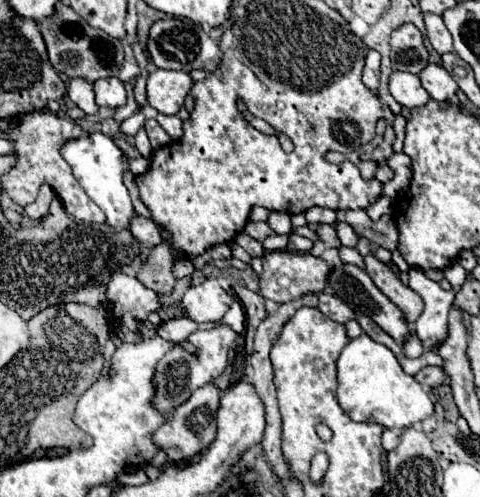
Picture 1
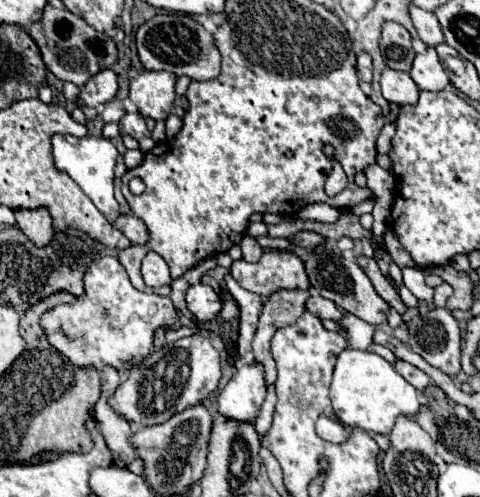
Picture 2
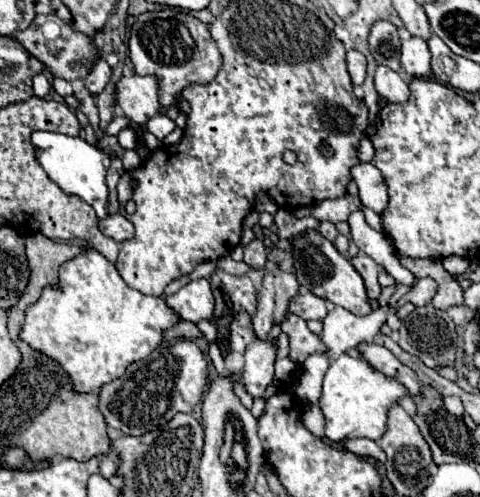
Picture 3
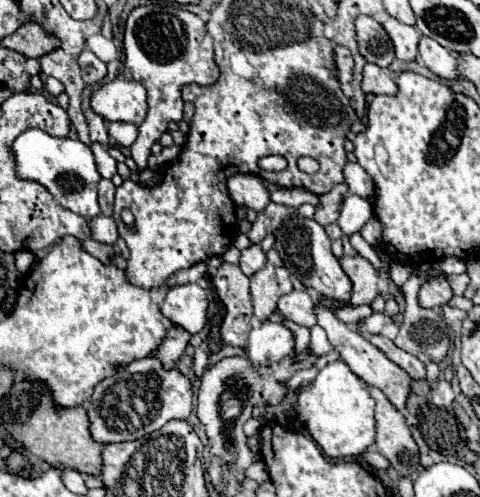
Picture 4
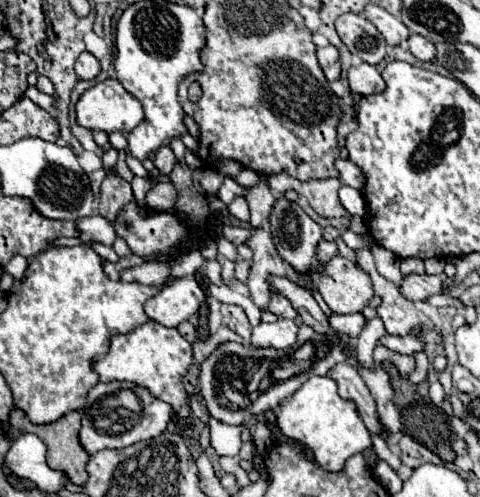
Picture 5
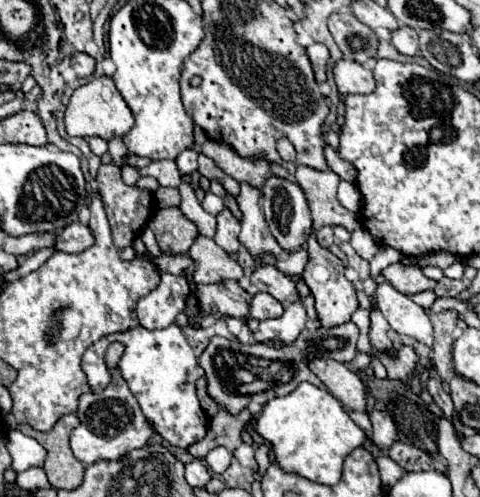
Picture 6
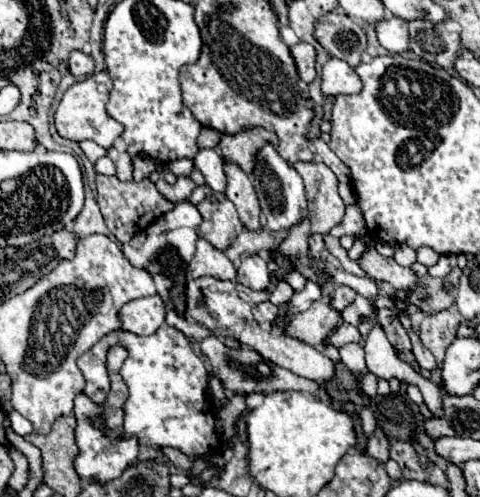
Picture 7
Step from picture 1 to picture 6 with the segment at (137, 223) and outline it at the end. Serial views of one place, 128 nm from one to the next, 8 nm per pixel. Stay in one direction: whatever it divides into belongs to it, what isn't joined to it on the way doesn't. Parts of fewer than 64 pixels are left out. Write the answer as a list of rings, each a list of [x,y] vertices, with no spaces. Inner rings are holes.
[[[72,222],[70,226],[64,228],[62,234],[58,234],[56,240],[56,248],[62,252],[84,252],[86,248],[90,248],[94,244],[94,234],[88,226],[80,224],[80,222]]]

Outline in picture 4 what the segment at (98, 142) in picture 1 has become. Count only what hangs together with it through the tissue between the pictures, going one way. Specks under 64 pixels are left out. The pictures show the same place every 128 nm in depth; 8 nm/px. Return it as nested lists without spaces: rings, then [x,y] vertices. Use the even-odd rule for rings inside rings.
[[[38,128],[22,132],[14,146],[16,154],[16,172],[24,180],[36,180],[64,204],[64,208],[84,216],[84,218],[94,218],[100,216],[98,208],[98,182],[100,182],[100,172],[94,162],[94,154],[88,144],[80,142],[78,138],[54,138]]]

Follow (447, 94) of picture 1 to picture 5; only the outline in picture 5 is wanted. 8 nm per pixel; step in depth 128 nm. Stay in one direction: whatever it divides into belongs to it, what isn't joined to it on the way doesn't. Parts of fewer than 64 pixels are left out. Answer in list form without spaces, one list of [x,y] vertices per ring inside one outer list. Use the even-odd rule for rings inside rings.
[[[370,4],[366,8],[366,14],[368,14],[370,22],[380,30],[380,34],[386,38],[386,42],[390,46],[398,46],[398,44],[402,44],[402,42],[406,42],[410,38],[410,30],[406,28],[406,24],[398,16],[392,16],[390,12],[382,10],[380,6]]]

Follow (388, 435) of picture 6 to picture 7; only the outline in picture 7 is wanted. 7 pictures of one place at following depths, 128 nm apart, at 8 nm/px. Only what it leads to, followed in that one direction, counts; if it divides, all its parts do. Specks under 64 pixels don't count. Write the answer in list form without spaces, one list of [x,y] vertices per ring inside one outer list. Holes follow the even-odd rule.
[[[376,426],[376,430],[368,436],[368,448],[366,448],[368,454],[384,464],[388,460],[388,448],[390,448],[390,442],[388,442],[384,430],[380,426]]]

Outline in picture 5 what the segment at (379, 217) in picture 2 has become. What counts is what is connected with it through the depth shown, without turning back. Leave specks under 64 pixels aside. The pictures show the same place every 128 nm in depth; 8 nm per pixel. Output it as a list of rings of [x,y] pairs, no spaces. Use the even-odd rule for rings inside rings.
[[[336,160],[336,170],[340,172],[340,182],[346,186],[352,186],[356,190],[364,188],[364,172],[352,162],[352,160]]]

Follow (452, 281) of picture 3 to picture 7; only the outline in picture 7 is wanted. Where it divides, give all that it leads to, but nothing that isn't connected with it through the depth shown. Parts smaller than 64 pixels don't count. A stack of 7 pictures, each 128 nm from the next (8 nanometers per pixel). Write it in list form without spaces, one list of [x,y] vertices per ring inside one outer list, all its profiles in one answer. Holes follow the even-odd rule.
[[[366,236],[366,244],[370,246],[368,252],[360,258],[362,268],[366,270],[366,274],[370,274],[376,280],[388,282],[392,284],[396,290],[412,290],[418,286],[418,274],[412,268],[404,268],[400,266],[394,258],[386,258],[380,256],[374,248],[374,242]]]

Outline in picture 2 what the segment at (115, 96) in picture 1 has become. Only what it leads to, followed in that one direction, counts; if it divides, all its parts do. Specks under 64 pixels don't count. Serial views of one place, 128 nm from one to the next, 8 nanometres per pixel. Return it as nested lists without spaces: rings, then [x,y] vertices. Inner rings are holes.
[[[104,70],[98,72],[96,76],[92,76],[92,80],[88,80],[88,84],[82,86],[80,92],[80,100],[78,106],[100,106],[104,102],[114,100],[114,96],[118,94],[118,82],[116,82],[116,74],[114,70]]]

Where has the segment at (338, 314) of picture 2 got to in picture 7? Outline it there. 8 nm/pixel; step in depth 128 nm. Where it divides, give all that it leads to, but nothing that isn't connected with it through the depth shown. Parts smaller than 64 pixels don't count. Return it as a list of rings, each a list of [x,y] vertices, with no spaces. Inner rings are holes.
[[[262,302],[262,304],[256,304],[256,308],[252,308],[252,312],[260,326],[270,326],[272,320],[278,316],[278,306],[274,306],[272,302]]]

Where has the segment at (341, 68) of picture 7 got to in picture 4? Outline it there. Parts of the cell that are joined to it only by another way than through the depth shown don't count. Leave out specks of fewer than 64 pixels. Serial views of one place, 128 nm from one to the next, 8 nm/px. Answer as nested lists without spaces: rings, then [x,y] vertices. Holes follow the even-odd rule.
[[[366,64],[364,66],[362,88],[366,94],[394,96],[398,92],[398,86],[394,82],[394,74],[388,68],[380,68],[378,64]]]

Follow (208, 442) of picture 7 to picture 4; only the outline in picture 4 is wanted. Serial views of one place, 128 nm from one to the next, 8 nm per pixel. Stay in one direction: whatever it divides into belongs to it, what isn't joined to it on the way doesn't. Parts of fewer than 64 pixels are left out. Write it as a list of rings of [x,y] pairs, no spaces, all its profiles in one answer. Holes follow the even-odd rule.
[[[172,326],[166,334],[166,338],[162,340],[156,356],[162,360],[164,368],[174,368],[176,366],[176,360],[184,354],[184,348],[188,346],[188,340],[190,340],[190,334],[184,332],[184,328],[178,328],[178,326]]]

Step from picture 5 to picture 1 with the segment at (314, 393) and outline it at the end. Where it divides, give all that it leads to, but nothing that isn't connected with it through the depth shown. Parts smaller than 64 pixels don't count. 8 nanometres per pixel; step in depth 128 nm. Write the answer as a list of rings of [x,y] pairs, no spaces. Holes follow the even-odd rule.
[[[368,334],[354,338],[338,358],[338,402],[356,422],[378,422],[386,428],[408,428],[434,414],[430,394],[406,374],[396,354],[384,344],[374,342]]]

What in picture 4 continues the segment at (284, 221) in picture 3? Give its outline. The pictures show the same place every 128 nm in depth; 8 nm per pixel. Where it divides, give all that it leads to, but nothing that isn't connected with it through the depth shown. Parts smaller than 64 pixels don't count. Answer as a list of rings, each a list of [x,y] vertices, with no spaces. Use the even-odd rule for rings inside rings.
[[[336,184],[328,194],[320,196],[320,206],[316,208],[313,219],[322,226],[336,222],[340,215],[340,204],[346,196],[350,196],[348,186]]]

